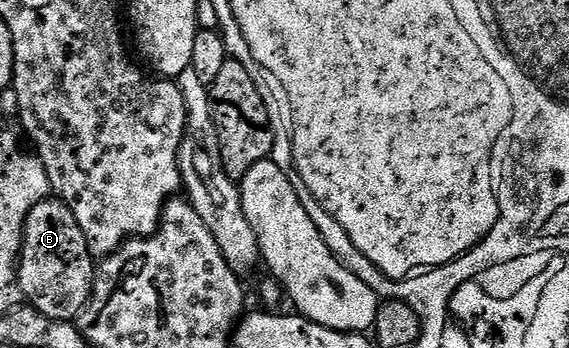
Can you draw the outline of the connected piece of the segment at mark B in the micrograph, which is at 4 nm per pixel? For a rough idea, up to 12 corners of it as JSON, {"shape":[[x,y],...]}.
{"shape":[[39,202],[24,225],[27,305],[72,322],[92,294],[94,255],[74,212]]}

